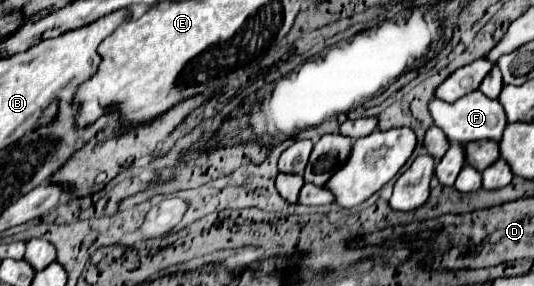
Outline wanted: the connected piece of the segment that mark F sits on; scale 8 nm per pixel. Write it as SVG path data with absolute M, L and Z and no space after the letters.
M479 90L473 92L473 94L467 94L465 98L459 98L455 102L451 102L451 104L435 98L429 104L429 110L431 110L435 126L439 126L451 142L459 142L459 144L467 144L467 142L475 142L475 140L497 140L499 142L501 136L503 136L505 126L509 124L507 116L505 116L505 110L499 104L499 100L487 98Z

